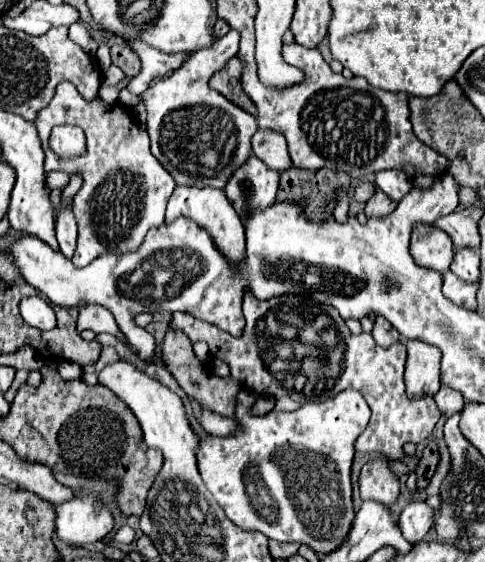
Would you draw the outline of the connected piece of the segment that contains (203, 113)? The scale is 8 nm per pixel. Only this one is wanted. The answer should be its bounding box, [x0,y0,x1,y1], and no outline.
[119,29,258,189]

